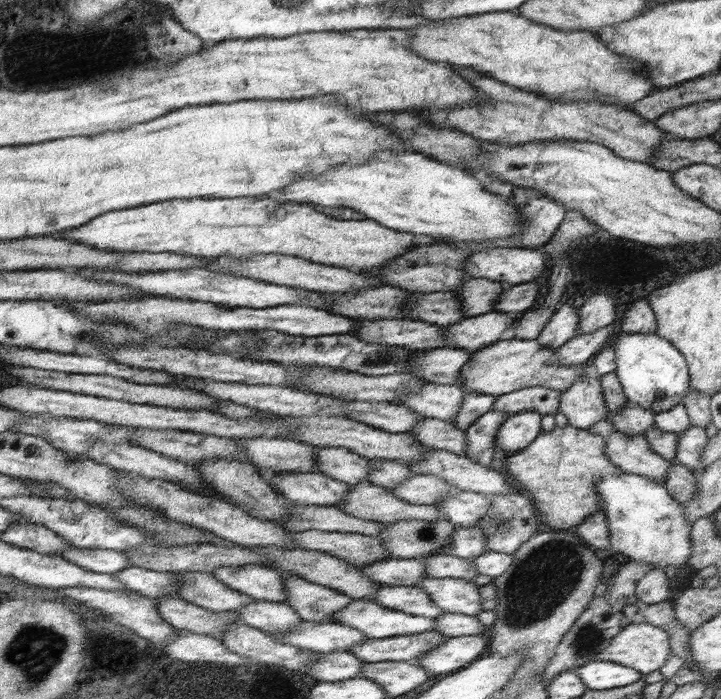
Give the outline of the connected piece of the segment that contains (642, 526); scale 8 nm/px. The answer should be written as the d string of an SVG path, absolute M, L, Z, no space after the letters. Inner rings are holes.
M622 472L618 476L598 480L594 487L608 522L610 548L628 556L629 560L650 564L652 569L663 570L666 566L674 566L678 570L688 568L693 552L691 524L687 522L685 509L666 492L663 483L654 478Z

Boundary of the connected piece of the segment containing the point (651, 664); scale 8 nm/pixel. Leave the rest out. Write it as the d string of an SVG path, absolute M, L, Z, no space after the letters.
M635 622L628 624L596 659L614 661L646 675L660 671L668 656L668 633L652 624Z

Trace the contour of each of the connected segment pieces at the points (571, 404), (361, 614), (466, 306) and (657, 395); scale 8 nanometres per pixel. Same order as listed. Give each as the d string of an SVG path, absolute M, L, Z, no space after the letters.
M593 373L582 374L566 391L562 391L559 412L568 420L568 426L589 430L607 418L608 405L600 379Z
M351 600L346 608L336 612L332 620L356 628L368 639L412 636L436 631L436 621L430 617L398 612L373 600Z
M470 277L452 291L456 291L462 299L462 311L472 317L494 311L494 302L506 286L498 281Z
M622 331L614 346L616 351L616 370L624 395L632 402L660 413L683 404L691 390L689 365L685 355L665 337L658 334L626 334Z

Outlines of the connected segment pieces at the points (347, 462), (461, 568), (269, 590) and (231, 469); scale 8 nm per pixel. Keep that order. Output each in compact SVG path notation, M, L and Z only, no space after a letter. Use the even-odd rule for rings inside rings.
M322 447L317 451L318 472L349 485L368 481L371 460L346 448Z
M432 554L424 556L426 574L430 578L462 578L470 581L478 576L476 563L472 559L458 558L447 554Z
M262 564L224 566L216 568L212 575L228 588L247 594L255 600L286 602L284 577L278 570Z
M217 459L194 465L200 471L200 475L212 485L212 488L222 494L225 501L235 504L249 516L276 523L286 523L289 520L288 503L290 502L270 485L267 476L260 474L254 464Z

